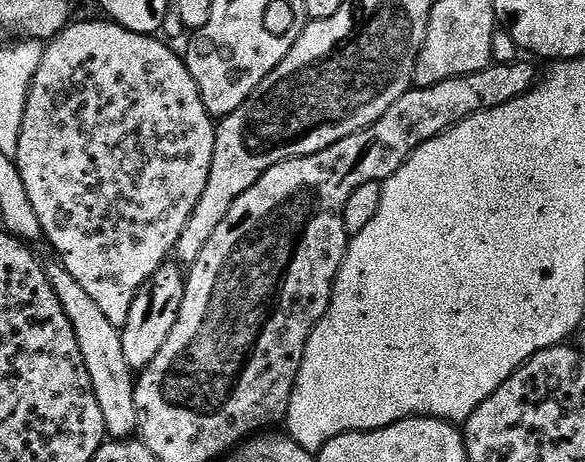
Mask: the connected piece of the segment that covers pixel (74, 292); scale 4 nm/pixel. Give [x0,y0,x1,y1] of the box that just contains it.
[44,261,137,441]

